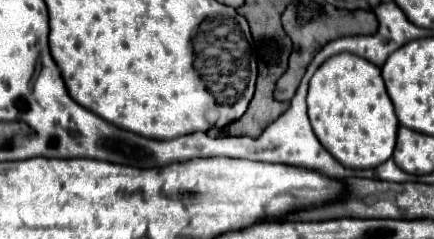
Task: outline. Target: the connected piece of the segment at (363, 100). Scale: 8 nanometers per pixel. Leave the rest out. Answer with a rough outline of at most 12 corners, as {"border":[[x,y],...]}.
{"border":[[340,53],[310,79],[318,141],[350,169],[392,157],[380,69]]}

